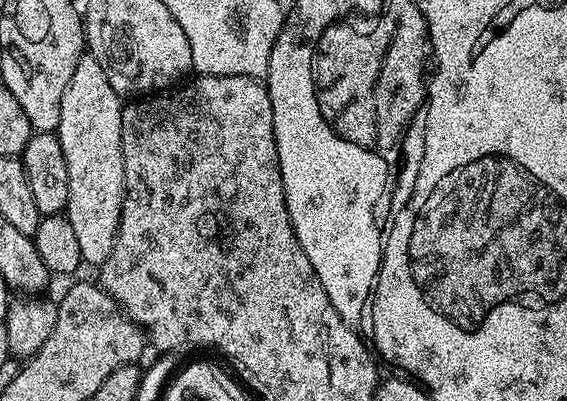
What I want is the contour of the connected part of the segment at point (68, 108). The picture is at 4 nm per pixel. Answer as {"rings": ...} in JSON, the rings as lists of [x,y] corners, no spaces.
{"rings":[[[91,54],[81,56],[78,66],[74,70],[74,78],[70,78],[70,86],[66,86],[66,90],[62,94],[62,106],[60,107],[60,117],[58,118],[58,126],[56,127],[55,133],[60,137],[62,154],[66,158],[66,175],[70,178],[66,215],[70,222],[70,226],[74,226],[74,235],[76,235],[78,241],[78,250],[82,250],[82,261],[85,265],[93,264],[93,266],[99,266],[104,264],[106,258],[110,258],[110,250],[114,246],[116,235],[118,234],[120,215],[122,214],[122,206],[124,205],[124,159],[122,158],[123,109],[124,104],[122,103],[122,97],[114,90],[114,86],[110,86],[110,82],[106,78],[106,70],[102,70],[102,66],[91,56]]]}

